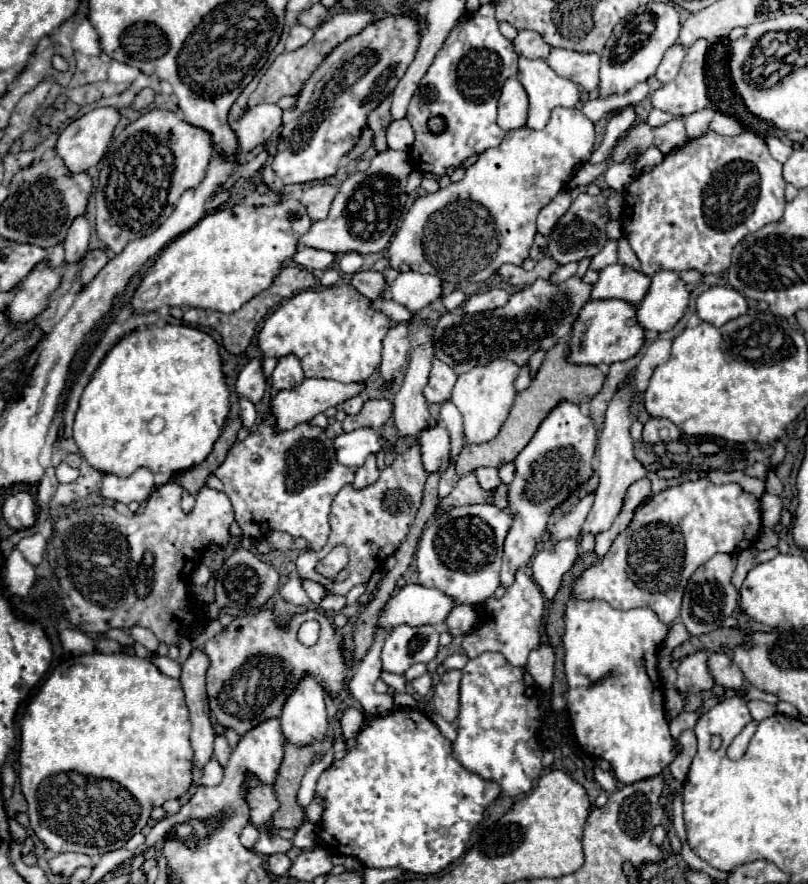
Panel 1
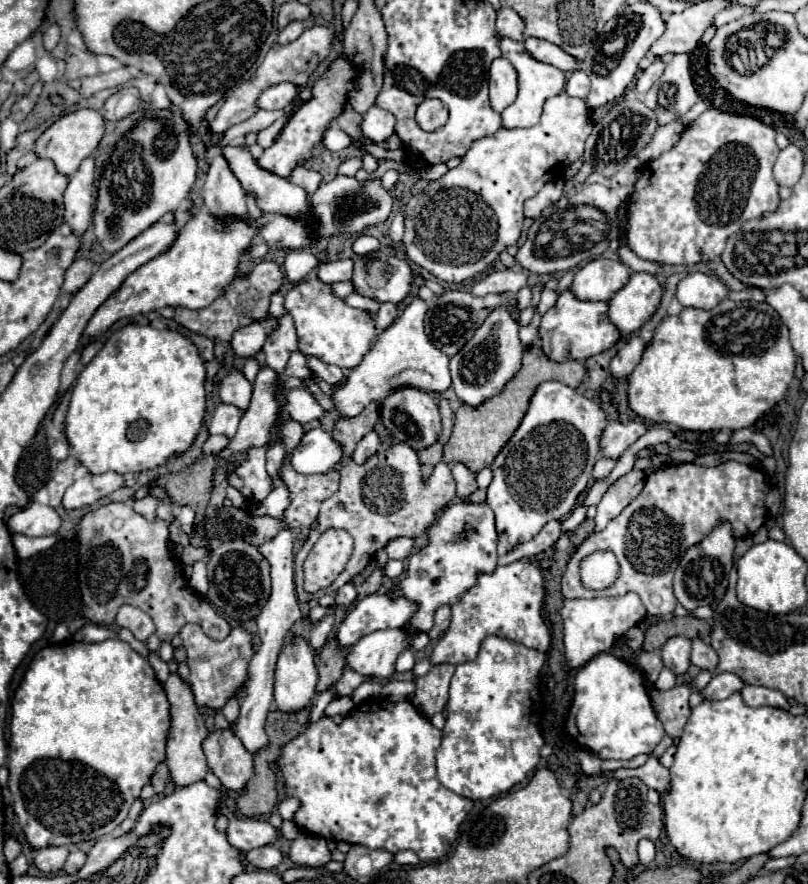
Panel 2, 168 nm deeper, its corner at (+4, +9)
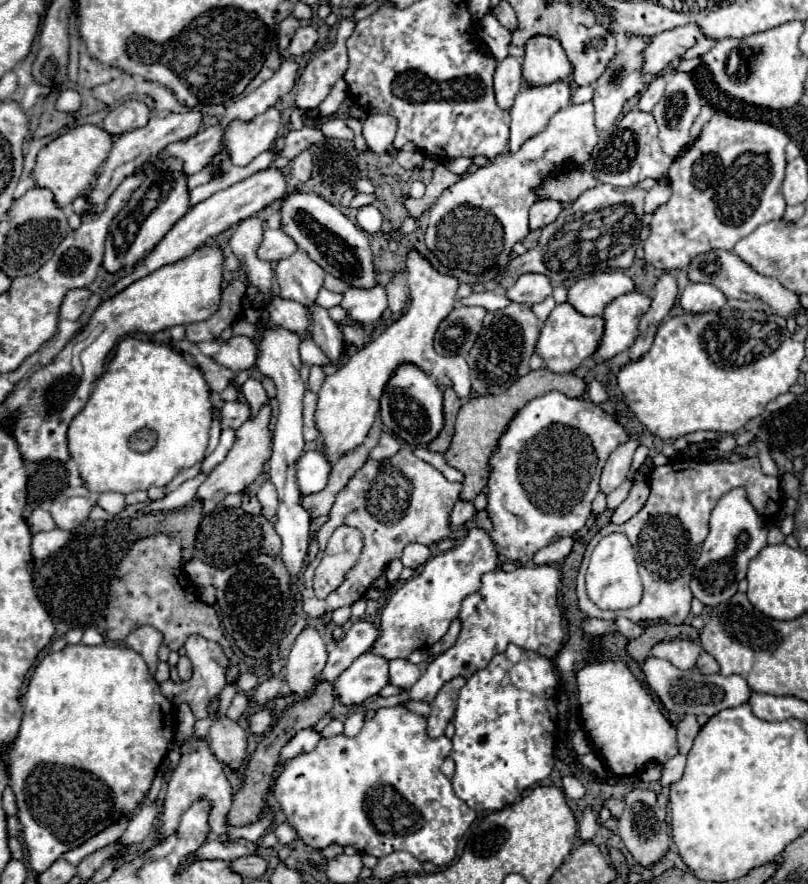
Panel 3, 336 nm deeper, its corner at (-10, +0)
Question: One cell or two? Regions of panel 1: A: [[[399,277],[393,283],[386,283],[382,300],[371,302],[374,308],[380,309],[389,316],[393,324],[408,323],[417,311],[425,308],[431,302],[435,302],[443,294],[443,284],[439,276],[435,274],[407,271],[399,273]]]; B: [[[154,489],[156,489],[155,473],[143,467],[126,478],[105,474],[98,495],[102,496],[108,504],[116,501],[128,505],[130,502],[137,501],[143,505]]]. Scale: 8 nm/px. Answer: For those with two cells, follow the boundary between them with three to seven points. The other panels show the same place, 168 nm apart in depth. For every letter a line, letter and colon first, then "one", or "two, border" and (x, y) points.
A: two, border (383, 299), (394, 299), (416, 312)
B: one

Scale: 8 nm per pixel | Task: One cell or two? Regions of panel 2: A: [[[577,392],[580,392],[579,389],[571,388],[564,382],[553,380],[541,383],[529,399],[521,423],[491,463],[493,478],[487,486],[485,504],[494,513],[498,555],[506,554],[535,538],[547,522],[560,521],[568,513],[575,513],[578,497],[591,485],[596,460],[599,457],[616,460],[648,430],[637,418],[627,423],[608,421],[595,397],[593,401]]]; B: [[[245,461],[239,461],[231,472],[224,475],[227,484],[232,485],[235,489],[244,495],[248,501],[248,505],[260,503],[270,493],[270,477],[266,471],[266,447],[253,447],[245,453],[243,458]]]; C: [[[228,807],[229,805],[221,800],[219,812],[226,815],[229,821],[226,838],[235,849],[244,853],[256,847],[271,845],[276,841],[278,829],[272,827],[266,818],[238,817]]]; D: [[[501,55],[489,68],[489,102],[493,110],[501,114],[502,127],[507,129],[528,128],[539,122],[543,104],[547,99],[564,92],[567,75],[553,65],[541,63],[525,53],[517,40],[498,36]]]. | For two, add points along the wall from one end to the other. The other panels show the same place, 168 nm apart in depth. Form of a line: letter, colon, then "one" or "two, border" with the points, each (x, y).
A: two, border (608, 421), (601, 431), (598, 441), (599, 456)
B: one
C: one
D: two, border (502, 57), (506, 58), (516, 71), (517, 90), (515, 98), (501, 113)

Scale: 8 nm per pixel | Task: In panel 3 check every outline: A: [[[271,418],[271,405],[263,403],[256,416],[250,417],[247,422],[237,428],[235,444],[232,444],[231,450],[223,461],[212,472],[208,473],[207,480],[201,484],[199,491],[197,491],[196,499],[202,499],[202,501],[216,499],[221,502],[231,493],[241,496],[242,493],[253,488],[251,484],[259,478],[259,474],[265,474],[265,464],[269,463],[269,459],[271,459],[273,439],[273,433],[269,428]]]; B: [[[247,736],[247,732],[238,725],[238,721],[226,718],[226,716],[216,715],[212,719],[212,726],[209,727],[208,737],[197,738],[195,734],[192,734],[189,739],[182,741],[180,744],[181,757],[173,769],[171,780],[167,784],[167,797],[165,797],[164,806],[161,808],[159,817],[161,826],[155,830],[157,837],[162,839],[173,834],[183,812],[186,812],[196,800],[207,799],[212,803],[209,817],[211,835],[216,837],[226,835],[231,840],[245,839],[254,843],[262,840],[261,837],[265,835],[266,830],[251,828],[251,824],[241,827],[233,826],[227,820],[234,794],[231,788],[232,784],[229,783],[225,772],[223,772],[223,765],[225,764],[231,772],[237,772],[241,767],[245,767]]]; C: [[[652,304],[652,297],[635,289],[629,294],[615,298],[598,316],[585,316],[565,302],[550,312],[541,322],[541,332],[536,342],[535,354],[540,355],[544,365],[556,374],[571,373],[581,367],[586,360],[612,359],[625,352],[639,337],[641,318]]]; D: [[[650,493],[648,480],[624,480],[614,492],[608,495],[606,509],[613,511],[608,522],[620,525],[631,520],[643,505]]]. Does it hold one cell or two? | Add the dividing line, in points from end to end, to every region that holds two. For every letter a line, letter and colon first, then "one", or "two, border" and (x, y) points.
A: one
B: two, border (208, 737), (210, 751), (222, 765)
C: two, border (602, 314), (604, 320), (602, 338), (591, 357), (592, 359)
D: two, border (633, 481), (628, 494), (614, 511)

